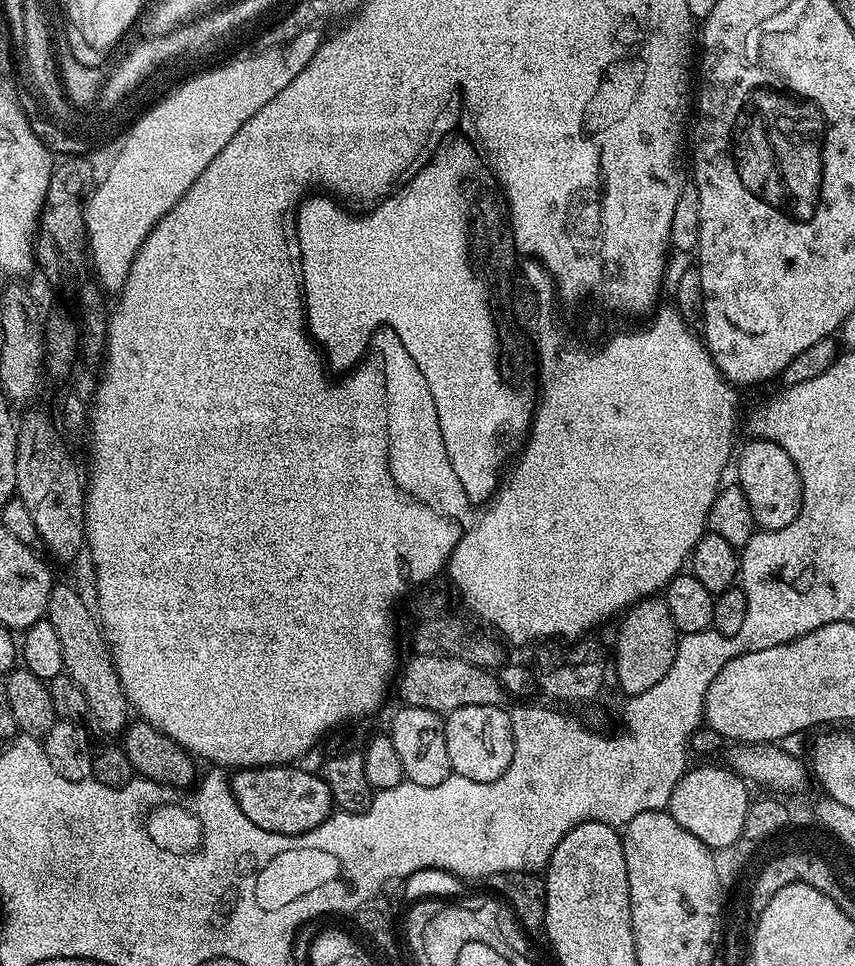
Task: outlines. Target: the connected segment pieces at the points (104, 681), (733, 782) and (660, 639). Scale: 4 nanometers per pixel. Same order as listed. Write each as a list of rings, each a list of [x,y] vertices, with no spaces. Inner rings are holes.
[[[53,583],[48,599],[48,610],[46,619],[50,626],[54,626],[54,631],[58,633],[58,638],[62,642],[62,662],[64,663],[64,672],[77,686],[86,694],[86,706],[88,707],[88,716],[93,720],[106,735],[112,736],[123,733],[124,729],[130,723],[130,705],[128,695],[124,693],[124,688],[120,684],[120,679],[116,673],[116,663],[112,661],[112,653],[108,646],[108,641],[100,627],[100,621],[97,613],[93,611],[89,604],[75,592],[68,584]]]
[[[692,768],[685,771],[672,788],[667,813],[694,838],[698,838],[707,848],[717,850],[730,847],[741,839],[746,826],[749,785],[729,768]]]
[[[662,598],[639,600],[623,613],[620,622],[620,629],[616,632],[616,680],[620,683],[625,697],[637,696],[650,690],[650,686],[662,682],[662,678],[666,678],[666,670],[670,670],[670,666],[674,666],[678,633],[674,626],[674,618],[670,618],[670,606],[666,606],[666,602]]]

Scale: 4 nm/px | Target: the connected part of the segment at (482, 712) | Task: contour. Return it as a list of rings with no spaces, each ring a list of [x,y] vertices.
[[[462,706],[447,713],[444,721],[446,751],[450,753],[453,773],[474,782],[494,782],[510,766],[514,754],[512,717],[503,707]]]

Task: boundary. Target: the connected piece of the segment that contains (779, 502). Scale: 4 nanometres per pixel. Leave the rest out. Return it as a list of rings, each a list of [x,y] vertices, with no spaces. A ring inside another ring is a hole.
[[[749,439],[749,444],[741,443],[734,460],[735,483],[746,494],[750,502],[750,514],[756,528],[761,532],[777,532],[798,518],[802,506],[802,482],[790,454],[778,446],[778,442]],[[741,447],[741,448],[740,448]],[[740,456],[740,457],[739,457]]]

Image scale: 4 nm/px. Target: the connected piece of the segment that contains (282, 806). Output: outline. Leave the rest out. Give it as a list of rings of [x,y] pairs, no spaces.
[[[275,764],[269,768],[241,768],[231,773],[230,783],[234,798],[242,814],[246,814],[246,818],[250,818],[254,826],[262,826],[262,830],[270,830],[274,834],[297,836],[314,830],[314,826],[322,826],[324,819],[332,815],[334,805],[326,782],[315,771],[307,772],[304,768],[296,767],[300,766]]]

